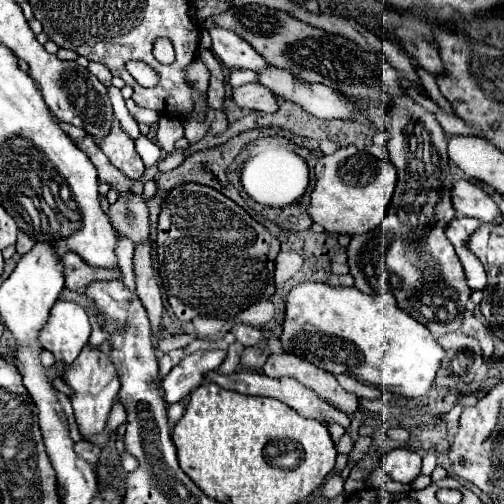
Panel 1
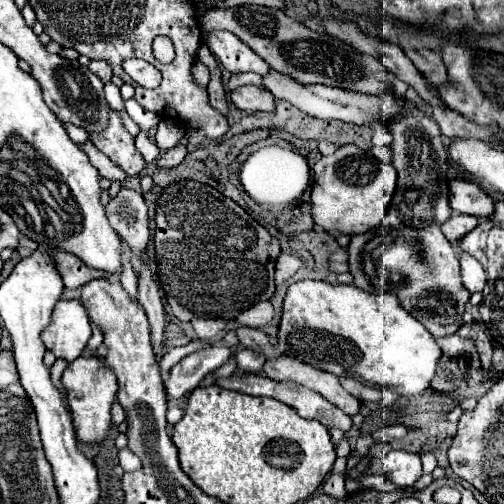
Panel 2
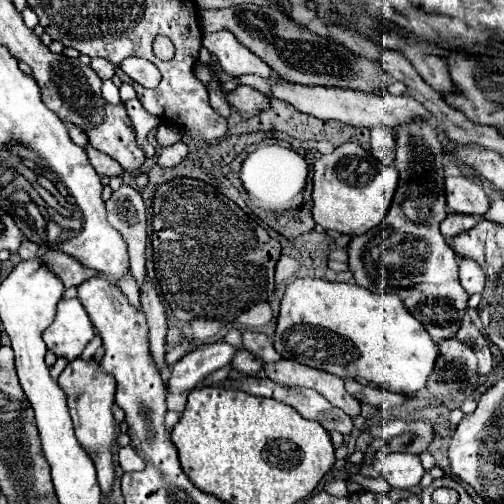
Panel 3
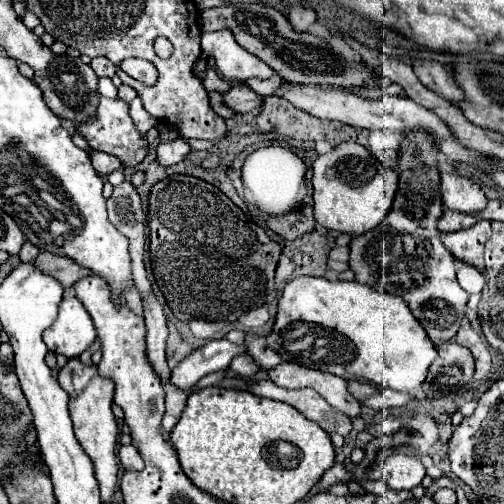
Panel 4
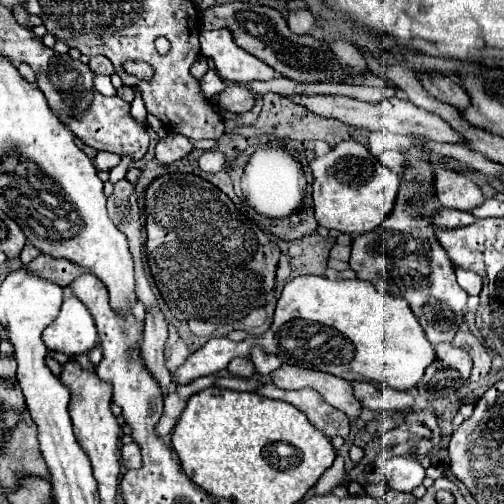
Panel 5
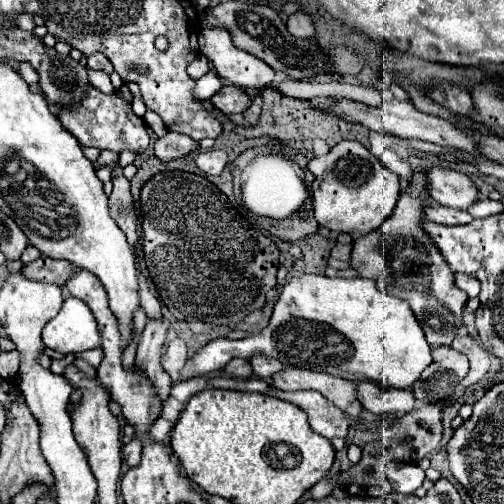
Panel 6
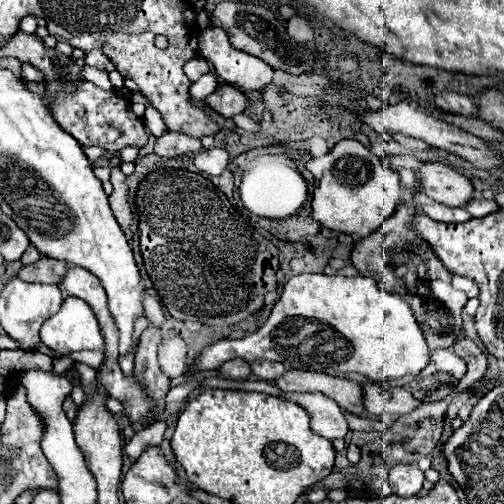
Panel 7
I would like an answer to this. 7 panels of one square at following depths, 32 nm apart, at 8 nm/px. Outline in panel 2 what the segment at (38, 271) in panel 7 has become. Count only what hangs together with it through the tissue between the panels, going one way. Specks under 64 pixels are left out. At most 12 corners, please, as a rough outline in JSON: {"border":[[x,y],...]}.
{"border":[[52,250],[68,290],[82,288],[90,280],[110,278],[108,272],[88,268],[70,252]]}

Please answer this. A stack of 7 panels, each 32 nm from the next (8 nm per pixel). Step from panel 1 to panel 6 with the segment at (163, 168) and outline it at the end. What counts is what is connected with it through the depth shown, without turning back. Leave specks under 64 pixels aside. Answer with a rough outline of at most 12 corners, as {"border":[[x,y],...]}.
{"border":[[168,132],[154,144],[156,158],[170,162],[198,144],[180,132]]}

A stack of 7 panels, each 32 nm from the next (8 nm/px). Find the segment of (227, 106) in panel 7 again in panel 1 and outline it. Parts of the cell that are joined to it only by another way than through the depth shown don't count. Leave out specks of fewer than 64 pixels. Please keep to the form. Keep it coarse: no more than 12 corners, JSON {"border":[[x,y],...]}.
{"border":[[254,82],[234,90],[244,110],[276,112],[280,98]]}

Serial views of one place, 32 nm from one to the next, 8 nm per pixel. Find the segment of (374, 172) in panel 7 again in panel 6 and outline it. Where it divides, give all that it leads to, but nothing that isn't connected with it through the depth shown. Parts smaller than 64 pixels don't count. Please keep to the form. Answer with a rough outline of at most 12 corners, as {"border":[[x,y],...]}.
{"border":[[360,142],[312,158],[320,226],[368,234],[400,178]]}

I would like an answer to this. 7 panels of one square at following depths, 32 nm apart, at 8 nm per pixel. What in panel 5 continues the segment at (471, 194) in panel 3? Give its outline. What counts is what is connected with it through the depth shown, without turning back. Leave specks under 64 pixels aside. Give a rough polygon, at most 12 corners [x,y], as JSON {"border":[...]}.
{"border":[[436,170],[436,196],[444,208],[470,212],[484,202],[466,176]]}

